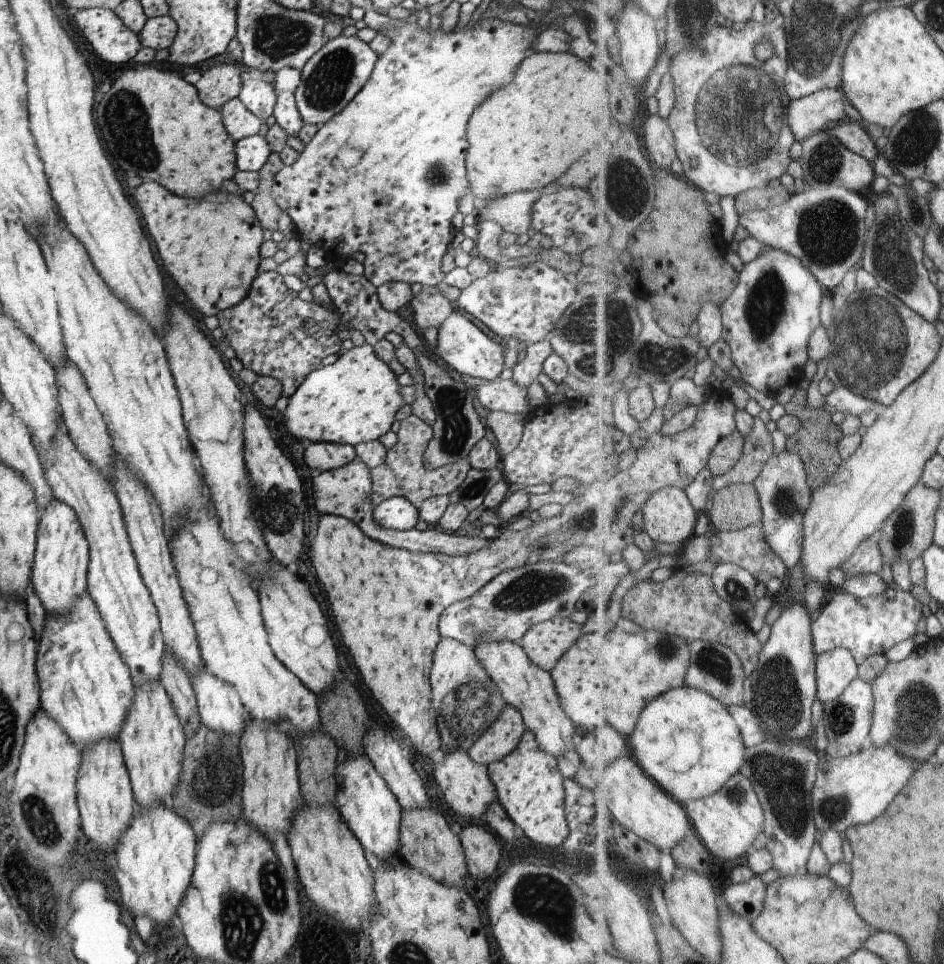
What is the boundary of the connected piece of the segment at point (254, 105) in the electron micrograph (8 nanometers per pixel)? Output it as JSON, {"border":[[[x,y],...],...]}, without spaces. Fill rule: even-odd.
{"border":[[[247,79],[242,84],[239,99],[254,116],[265,121],[273,114],[277,94],[275,88],[268,82],[261,79]]]}

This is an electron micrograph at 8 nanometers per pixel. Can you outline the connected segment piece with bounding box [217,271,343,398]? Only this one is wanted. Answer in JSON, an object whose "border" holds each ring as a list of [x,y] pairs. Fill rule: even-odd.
{"border":[[[264,271],[254,277],[246,298],[240,304],[219,312],[217,318],[219,327],[226,336],[226,342],[234,349],[235,356],[240,359],[243,368],[258,375],[276,378],[282,384],[281,396],[290,398],[306,376],[322,367],[322,360],[330,354],[337,354],[343,345],[338,336],[340,322],[336,322],[336,314],[332,312],[337,310],[302,302],[298,298],[298,292],[292,291],[284,284],[282,275],[277,271]]]}

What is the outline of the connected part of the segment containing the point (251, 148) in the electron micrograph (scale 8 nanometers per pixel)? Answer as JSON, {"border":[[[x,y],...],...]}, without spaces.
{"border":[[[254,135],[239,140],[234,144],[237,171],[259,171],[271,153],[266,139],[262,135]]]}

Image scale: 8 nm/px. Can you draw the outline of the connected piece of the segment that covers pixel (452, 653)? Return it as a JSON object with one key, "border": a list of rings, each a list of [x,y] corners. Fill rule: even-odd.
{"border":[[[441,637],[434,652],[429,680],[432,706],[437,711],[438,732],[441,733],[440,748],[444,752],[450,752],[450,748],[470,748],[502,712],[502,698],[495,684],[484,672],[473,649],[460,640]]]}

